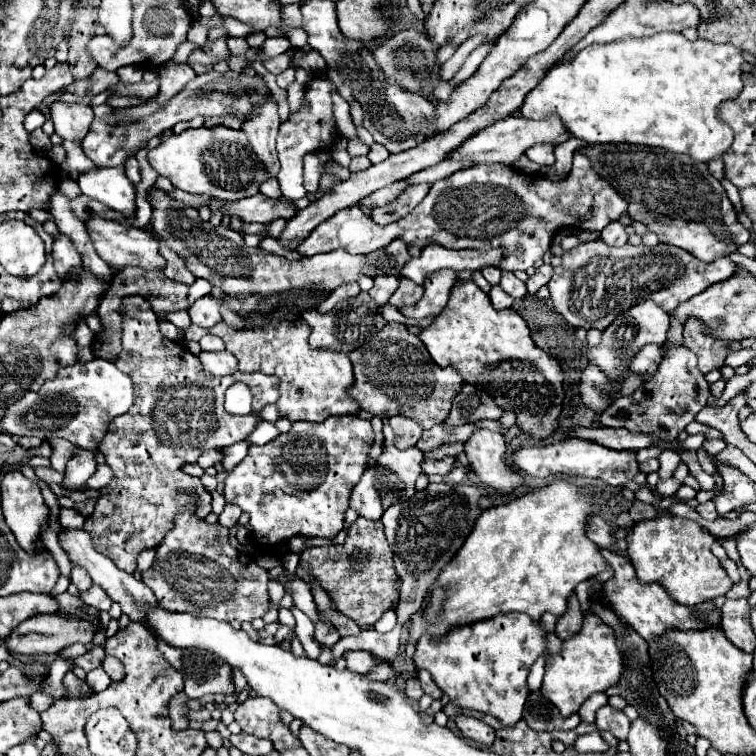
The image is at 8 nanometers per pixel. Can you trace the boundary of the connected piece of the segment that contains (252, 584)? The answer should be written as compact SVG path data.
M193 489L185 490L189 496L187 508L177 513L177 521L173 529L165 535L161 545L157 547L157 559L153 565L141 573L141 581L155 593L161 607L169 611L181 611L181 613L193 613L199 617L217 617L221 621L253 621L255 617L263 617L269 607L269 573L251 561L251 557L239 553L235 547L229 545L229 529L217 525L209 525L203 519L195 515L197 496Z

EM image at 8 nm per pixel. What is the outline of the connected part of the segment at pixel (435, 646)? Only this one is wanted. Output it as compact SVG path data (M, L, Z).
M491 617L471 625L453 627L443 635L421 635L415 645L413 661L417 667L427 669L437 687L449 695L449 699L461 707L477 709L497 717L503 725L515 725L529 695L527 675L537 657L545 655L545 637L549 631L541 621L523 617Z

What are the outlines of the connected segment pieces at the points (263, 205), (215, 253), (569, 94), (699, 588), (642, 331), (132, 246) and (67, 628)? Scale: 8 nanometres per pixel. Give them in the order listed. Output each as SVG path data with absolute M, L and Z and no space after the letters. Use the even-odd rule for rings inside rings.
M255 195L249 199L241 199L235 203L221 203L219 199L211 199L207 203L207 207L211 209L211 213L221 211L227 217L237 217L243 223L269 223L277 217L293 217L297 211L289 205L279 205L273 199L267 199L265 195Z
M151 189L151 193L157 197L157 205L153 205L151 217L153 229L161 233L161 237L167 237L169 247L175 249L175 253L181 253L189 269L197 269L197 277L211 281L227 295L271 295L285 289L305 287L321 287L333 291L345 283L355 283L369 265L365 255L351 255L345 249L319 253L317 257L305 257L299 261L269 255L259 247L247 247L241 233L235 233L233 229L223 225L211 227L211 223L203 223L193 207L169 199L163 191Z
M670 31L658 33L653 37L629 39L629 43L627 41L617 41L617 43L609 43L609 45L589 45L589 47L581 49L571 61L561 61L561 63L553 65L545 73L545 77L539 81L539 85L527 93L519 113L525 119L549 119L555 113L561 119L561 123L563 123L563 127L567 129L569 135L579 137L589 145L595 145L595 143L633 143L633 145L647 145L647 147L663 147L663 149L669 149L673 153L687 153L695 161L707 163L707 161L715 159L717 155L723 155L723 151L733 141L733 131L719 117L717 107L719 107L721 101L725 101L729 97L735 97L741 91L741 65L743 65L743 55L741 55L741 49L737 49L735 45L715 45L715 43L709 43L709 41L701 41L701 45L699 45L699 41L689 43L682 33Z
M663 515L651 521L639 521L631 527L627 543L627 553L639 581L661 583L681 605L697 605L705 599L715 599L719 595L725 595L733 587L733 581L721 567L719 559L711 553L715 537L687 517Z
M653 301L637 303L631 309L623 311L619 317L615 317L615 321L603 331L601 343L597 347L587 349L587 359L599 365L601 369L605 369L605 373L609 373L613 381L617 381L617 377L621 377L621 373L627 371L629 353L633 353L633 349L639 349L641 345L647 345L647 343L659 345L661 341L667 339L667 331L669 331L669 313L665 313Z
M91 215L85 221L85 227L87 227L87 233L89 233L93 245L95 245L95 251L113 269L123 269L127 265L137 265L137 267L143 267L143 269L155 269L155 267L163 269L163 261L159 257L159 245L153 237L149 237L149 233L145 233L137 227L131 227L131 225L123 225L123 223L117 223L117 221L103 219L99 215Z
M57 613L23 621L3 643L11 655L53 655L65 645L89 643L93 635L93 625Z

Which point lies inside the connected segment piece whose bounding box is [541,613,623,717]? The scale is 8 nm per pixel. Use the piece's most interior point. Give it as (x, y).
(589, 663)

